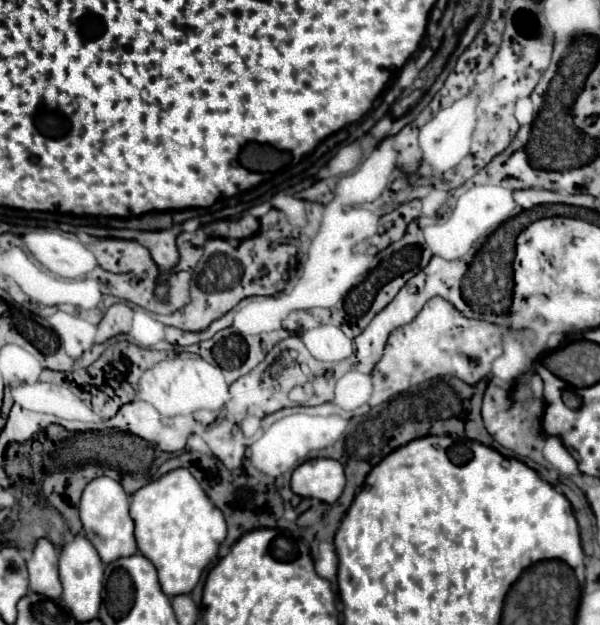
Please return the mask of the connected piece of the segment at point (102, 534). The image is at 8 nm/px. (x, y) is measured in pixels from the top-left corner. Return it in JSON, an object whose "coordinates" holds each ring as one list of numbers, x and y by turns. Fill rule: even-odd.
{"coordinates":[[108,476,94,478,82,492,80,520,82,520,88,540,92,540,104,564,110,564,112,560,116,560,116,556,132,556,138,552,136,540,134,540,134,522,128,514,128,504,130,504,128,500,130,496,124,492,120,482]]}

